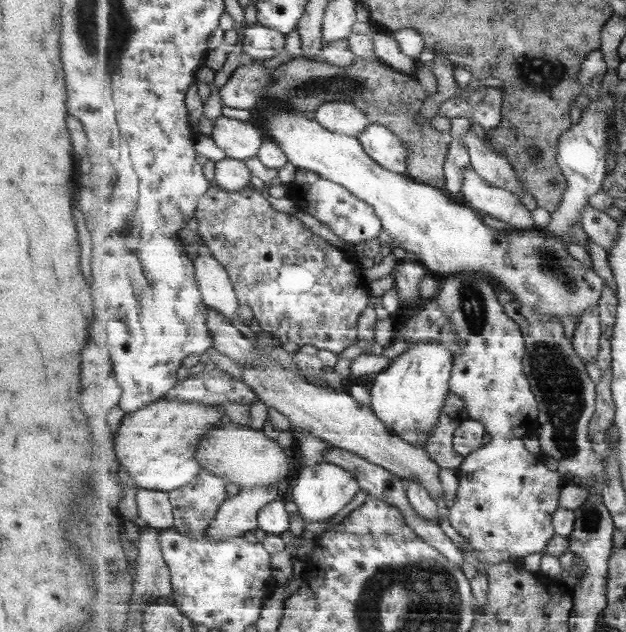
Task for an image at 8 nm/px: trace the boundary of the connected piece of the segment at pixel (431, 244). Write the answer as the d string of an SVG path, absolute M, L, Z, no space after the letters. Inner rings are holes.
M260 102L256 107L262 112L266 112L266 117L264 118L264 124L266 124L266 130L268 135L270 135L274 141L276 141L283 149L284 152L288 155L289 162L299 169L311 170L316 174L321 175L322 178L330 179L332 182L337 182L339 185L345 186L356 198L362 199L364 202L370 203L370 206L373 206L376 210L376 215L382 220L383 230L390 236L392 245L403 249L407 254L412 254L418 257L418 261L422 262L428 270L435 272L436 274L446 274L446 278L452 277L452 275L462 274L462 272L480 272L480 275L486 276L486 279L490 279L492 283L496 283L496 286L500 286L501 290L508 291L508 293L514 294L516 297L515 300L521 302L524 306L530 306L534 309L539 309L544 316L547 316L552 322L562 322L566 316L570 315L576 320L576 326L578 325L578 320L583 315L583 312L591 306L597 306L601 301L603 292L606 288L606 284L597 272L592 267L589 267L587 264L583 264L580 260L577 260L568 250L568 244L565 242L556 242L552 238L548 238L544 232L539 229L534 230L514 230L512 232L500 232L500 230L494 230L490 228L483 218L479 215L480 212L471 208L467 203L463 202L460 198L455 199L448 194L448 191L441 189L435 186L430 185L429 183L421 183L414 181L410 176L398 174L397 171L388 170L386 167L378 164L366 151L363 144L358 140L358 137L338 134L328 127L322 126L321 122L318 122L316 118L308 119L305 114L298 113L297 111L290 111L288 108L282 107L278 104L269 104Z

